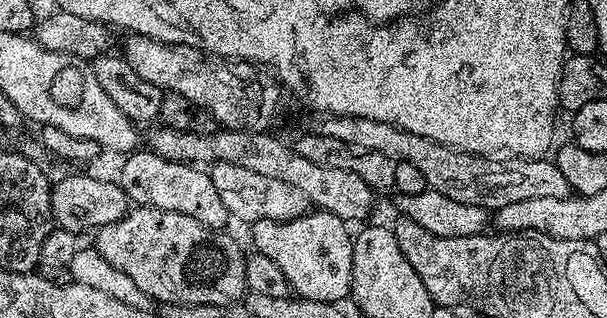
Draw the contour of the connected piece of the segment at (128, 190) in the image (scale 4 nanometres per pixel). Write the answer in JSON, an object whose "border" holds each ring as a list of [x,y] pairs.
{"border":[[[133,151],[123,158],[120,165],[118,184],[127,195],[129,202],[136,207],[178,211],[178,215],[190,215],[211,229],[223,230],[229,217],[226,203],[214,188],[211,172],[192,163],[171,161],[151,151]]]}

